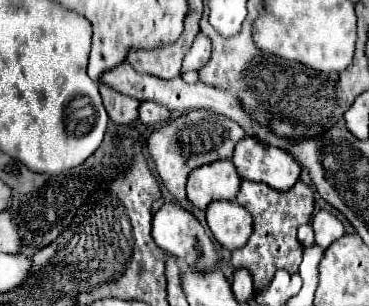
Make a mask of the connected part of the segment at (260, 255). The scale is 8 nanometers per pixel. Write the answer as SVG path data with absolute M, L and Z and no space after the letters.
M243 180L241 190L237 194L237 204L241 204L253 216L253 234L243 248L231 252L231 262L235 268L247 268L253 276L255 288L263 288L269 284L271 276L283 268L287 272L299 272L301 250L303 246L297 240L297 228L311 222L313 216L313 190L301 180L289 192L277 192L267 184L247 182Z

